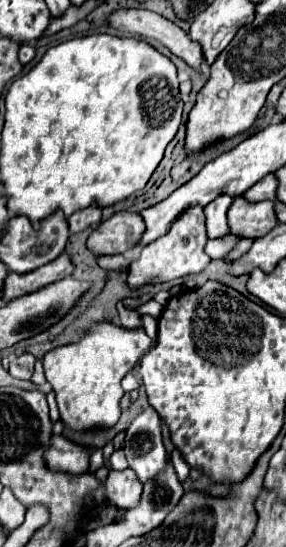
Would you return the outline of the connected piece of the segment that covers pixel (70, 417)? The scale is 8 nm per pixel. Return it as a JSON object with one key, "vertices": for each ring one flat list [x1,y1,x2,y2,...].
{"vertices":[[97,321,75,341,47,351,43,355,45,377,57,395,63,423,75,431,91,427,113,427,121,413,121,379,127,371,133,369,139,357,149,351,151,343,153,339,147,337,143,327,125,329,109,321]]}

